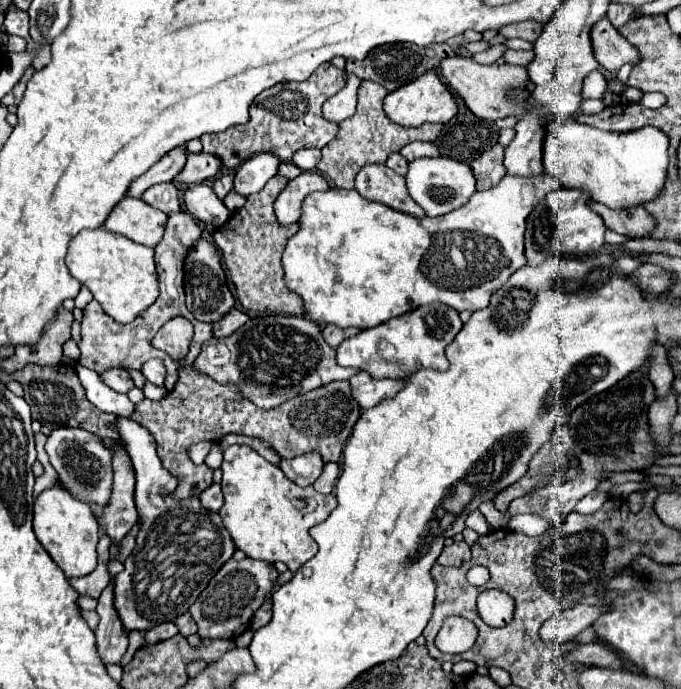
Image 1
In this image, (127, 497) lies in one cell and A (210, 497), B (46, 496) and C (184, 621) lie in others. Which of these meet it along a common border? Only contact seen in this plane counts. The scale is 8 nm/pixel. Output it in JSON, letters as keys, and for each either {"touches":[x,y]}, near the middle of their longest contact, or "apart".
{"A":"apart","B":{"touches":[95,519]},"C":"apart"}

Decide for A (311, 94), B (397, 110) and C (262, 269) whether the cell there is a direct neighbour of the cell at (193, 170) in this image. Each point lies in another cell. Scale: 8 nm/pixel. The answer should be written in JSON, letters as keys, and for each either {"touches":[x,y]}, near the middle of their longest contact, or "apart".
{"A":{"touches":[216,155]},"B":"apart","C":"apart"}

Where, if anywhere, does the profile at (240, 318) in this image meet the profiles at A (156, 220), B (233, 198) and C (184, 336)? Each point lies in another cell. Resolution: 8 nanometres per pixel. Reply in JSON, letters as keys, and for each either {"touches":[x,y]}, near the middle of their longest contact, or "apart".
{"A":"apart","B":"apart","C":"apart"}

